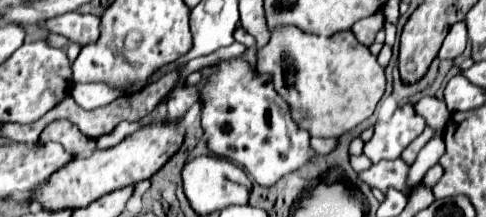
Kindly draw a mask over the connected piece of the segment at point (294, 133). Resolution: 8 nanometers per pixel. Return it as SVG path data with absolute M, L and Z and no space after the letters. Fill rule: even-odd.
M241 58L221 62L207 72L201 120L203 130L209 134L209 150L243 166L261 186L273 186L279 178L313 158L307 130L299 130L291 120L289 106L277 98L269 76L257 74L255 66Z

